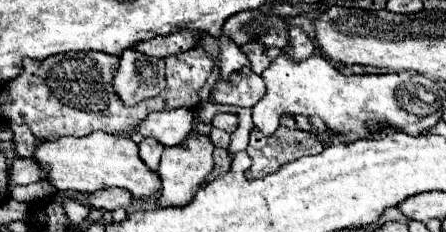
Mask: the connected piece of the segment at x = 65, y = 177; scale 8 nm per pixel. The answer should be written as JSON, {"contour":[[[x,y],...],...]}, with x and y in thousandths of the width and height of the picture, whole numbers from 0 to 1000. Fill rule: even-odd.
{"contour":[[[206,569],[184,595],[130,595],[117,612],[90,612],[76,655],[76,681],[94,716],[112,716],[112,776],[126,819],[166,819],[166,828],[220,828],[233,810],[278,810],[296,836],[296,853],[314,862],[363,819],[359,759],[327,724],[327,707],[309,672],[309,621],[300,621],[287,586],[251,586],[238,569]]]}

